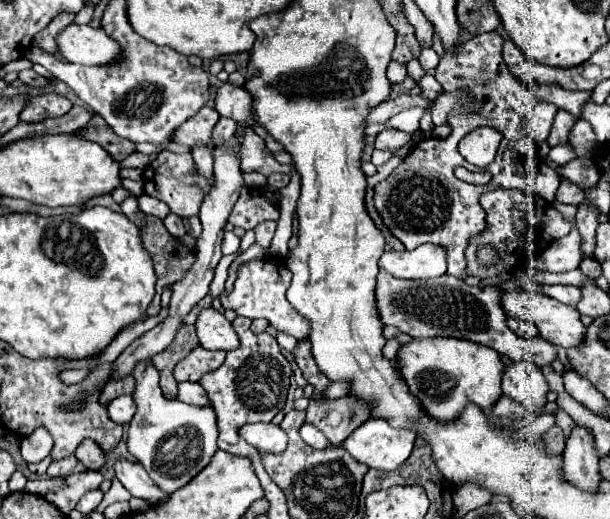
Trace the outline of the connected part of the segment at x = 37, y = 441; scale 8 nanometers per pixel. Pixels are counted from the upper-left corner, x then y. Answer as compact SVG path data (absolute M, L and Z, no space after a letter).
M45 427L35 429L29 437L21 441L21 455L27 463L39 463L53 449L53 439Z

